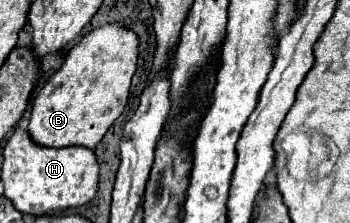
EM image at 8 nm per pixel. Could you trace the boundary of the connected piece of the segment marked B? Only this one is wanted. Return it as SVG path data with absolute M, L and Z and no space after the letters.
M119 24L83 36L67 54L63 66L33 98L27 128L31 140L47 148L85 146L93 150L127 106L131 78L137 68L137 46L137 34Z

